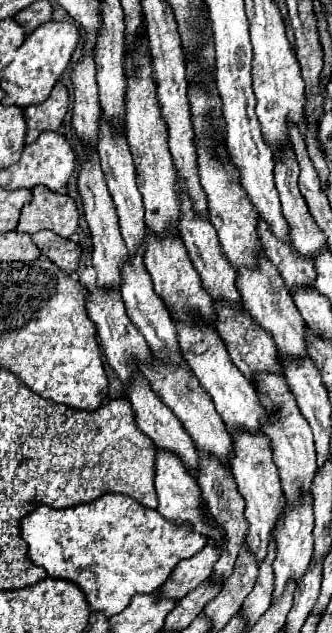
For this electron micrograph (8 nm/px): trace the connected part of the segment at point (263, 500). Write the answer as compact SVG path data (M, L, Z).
M237 432L233 434L233 448L235 448L235 458L231 460L231 472L235 476L239 494L245 498L245 518L249 520L247 550L253 552L253 556L257 558L257 564L261 564L265 560L269 542L273 538L273 530L277 528L277 522L283 516L285 498L279 484L277 466L273 464L271 442L265 434L253 436L249 432Z

